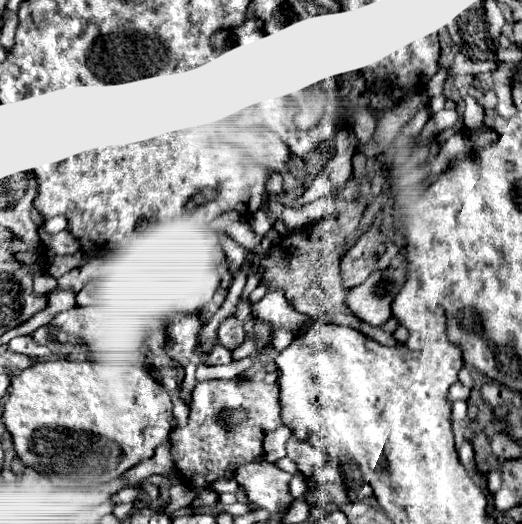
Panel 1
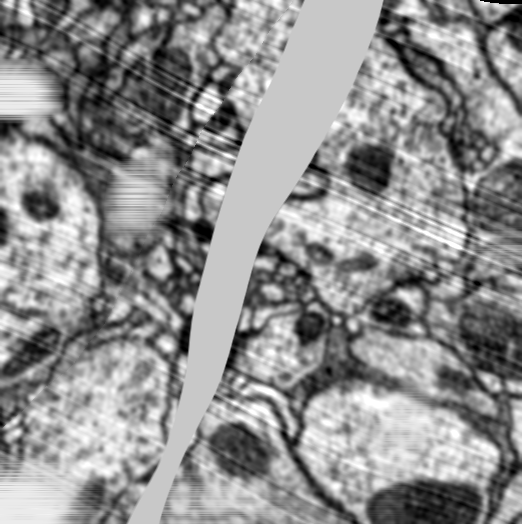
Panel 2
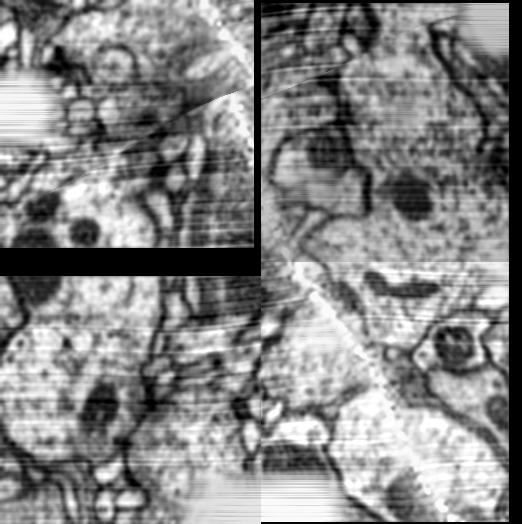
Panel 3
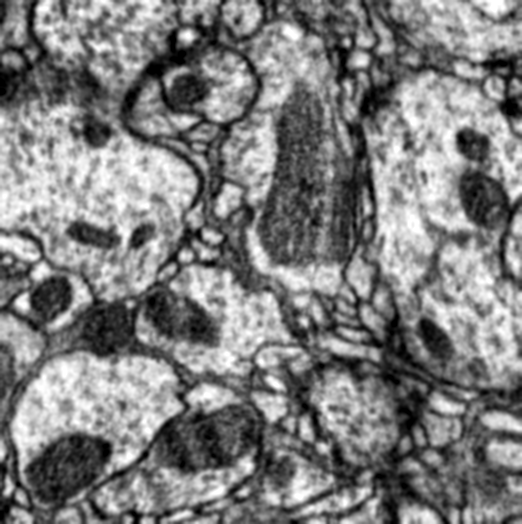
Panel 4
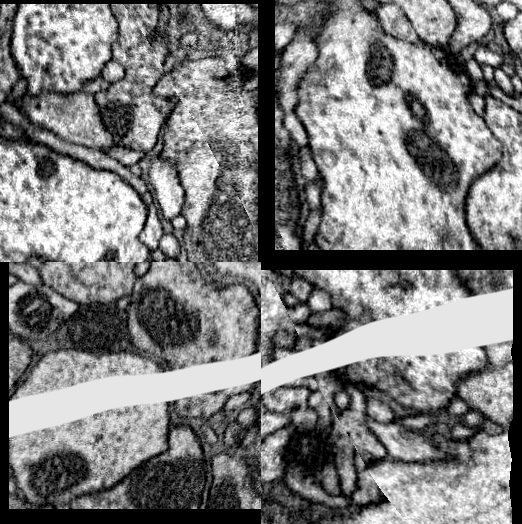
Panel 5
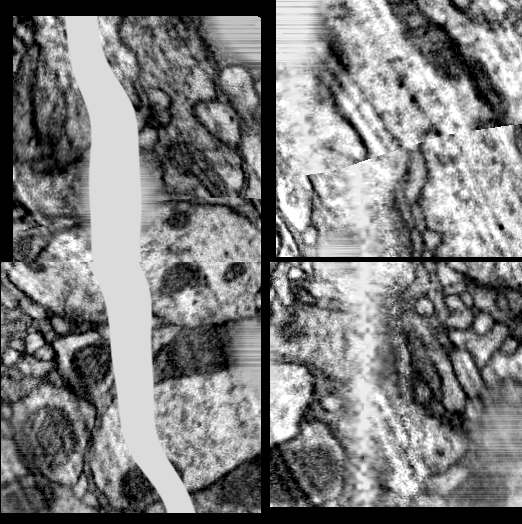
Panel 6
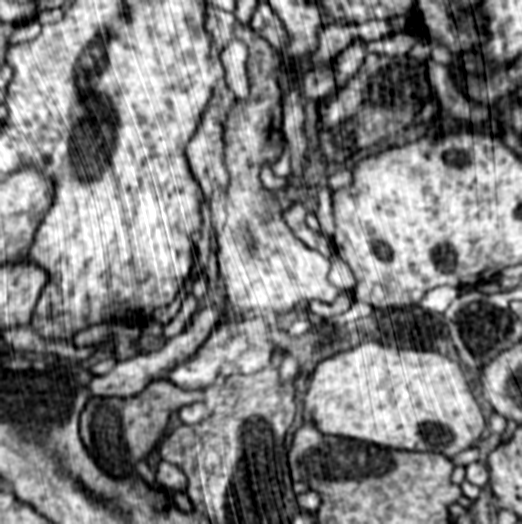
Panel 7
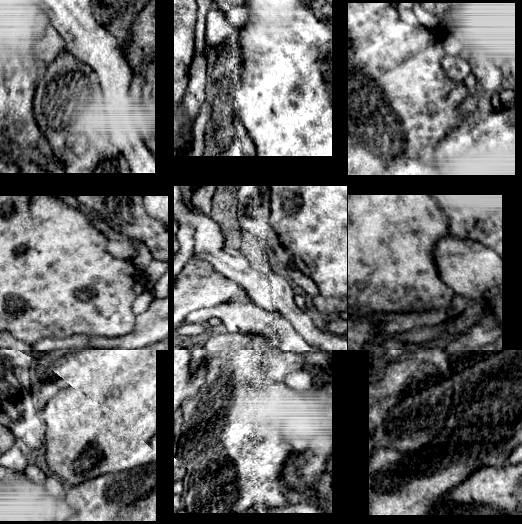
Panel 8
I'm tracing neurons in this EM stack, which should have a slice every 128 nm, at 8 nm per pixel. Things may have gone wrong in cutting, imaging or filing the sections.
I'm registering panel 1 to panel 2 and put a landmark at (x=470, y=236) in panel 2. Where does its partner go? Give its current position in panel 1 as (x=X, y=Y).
(x=23, y=206)

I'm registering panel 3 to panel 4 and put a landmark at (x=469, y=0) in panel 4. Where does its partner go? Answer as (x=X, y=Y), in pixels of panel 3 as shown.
(x=97, y=16)

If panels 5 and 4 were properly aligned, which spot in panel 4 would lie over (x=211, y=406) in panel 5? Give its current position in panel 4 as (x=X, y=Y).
(x=244, y=373)

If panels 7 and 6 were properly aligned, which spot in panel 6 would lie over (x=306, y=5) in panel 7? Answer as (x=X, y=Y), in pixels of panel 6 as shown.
(x=220, y=73)

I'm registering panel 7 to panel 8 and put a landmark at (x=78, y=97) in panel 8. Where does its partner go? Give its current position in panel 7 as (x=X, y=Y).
(x=383, y=86)

